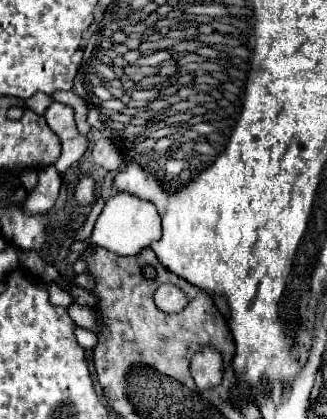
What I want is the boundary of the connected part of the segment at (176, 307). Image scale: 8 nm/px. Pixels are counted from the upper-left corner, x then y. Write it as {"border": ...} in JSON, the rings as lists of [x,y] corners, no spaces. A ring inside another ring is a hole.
{"border":[[[163,284],[155,292],[155,304],[167,314],[175,314],[187,306],[187,296],[177,286]]]}

